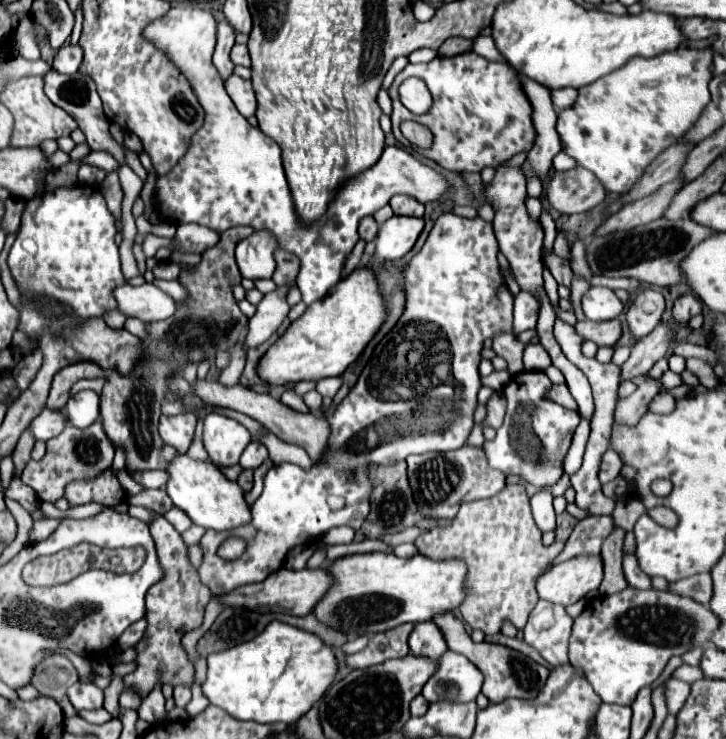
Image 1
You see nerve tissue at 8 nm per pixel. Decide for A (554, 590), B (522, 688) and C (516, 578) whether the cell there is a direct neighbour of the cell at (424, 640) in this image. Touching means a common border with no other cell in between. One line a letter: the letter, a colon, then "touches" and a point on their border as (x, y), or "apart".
A: apart
B: touches (442, 633)
C: apart

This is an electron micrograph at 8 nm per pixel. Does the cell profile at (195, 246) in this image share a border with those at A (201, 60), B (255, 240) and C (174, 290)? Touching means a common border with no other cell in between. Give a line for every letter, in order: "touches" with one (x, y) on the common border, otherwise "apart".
A: touches (201, 225)
B: apart
C: apart

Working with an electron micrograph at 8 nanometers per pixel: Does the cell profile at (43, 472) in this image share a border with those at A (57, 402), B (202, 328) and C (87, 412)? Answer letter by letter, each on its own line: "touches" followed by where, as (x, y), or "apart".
A: apart
B: touches (105, 433)
C: touches (84, 427)

